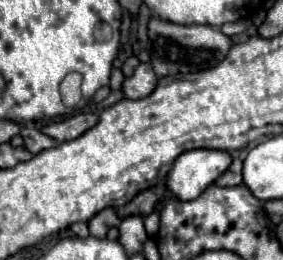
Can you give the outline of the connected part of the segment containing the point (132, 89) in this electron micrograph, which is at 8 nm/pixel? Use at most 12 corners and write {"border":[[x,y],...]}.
{"border":[[140,63],[124,79],[126,99],[142,99],[154,91],[150,63]]}

